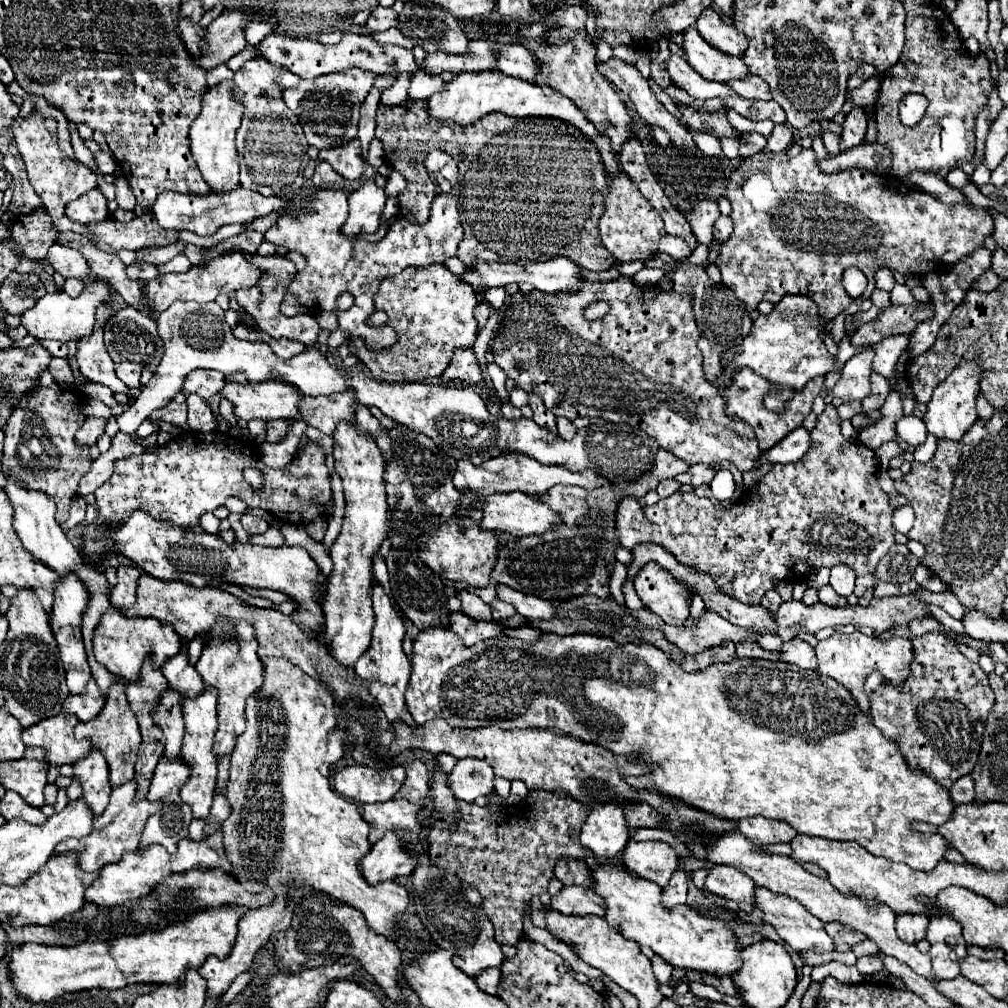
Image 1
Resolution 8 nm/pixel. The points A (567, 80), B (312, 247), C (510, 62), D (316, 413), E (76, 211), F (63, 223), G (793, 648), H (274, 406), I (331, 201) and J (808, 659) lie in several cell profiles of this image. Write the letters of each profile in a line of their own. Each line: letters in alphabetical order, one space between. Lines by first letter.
A
B I
C
D
E
F
G J
H

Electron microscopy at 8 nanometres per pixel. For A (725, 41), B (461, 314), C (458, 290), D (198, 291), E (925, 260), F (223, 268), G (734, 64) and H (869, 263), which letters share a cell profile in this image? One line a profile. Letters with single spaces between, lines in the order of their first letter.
A
B C
D F
E H
G

